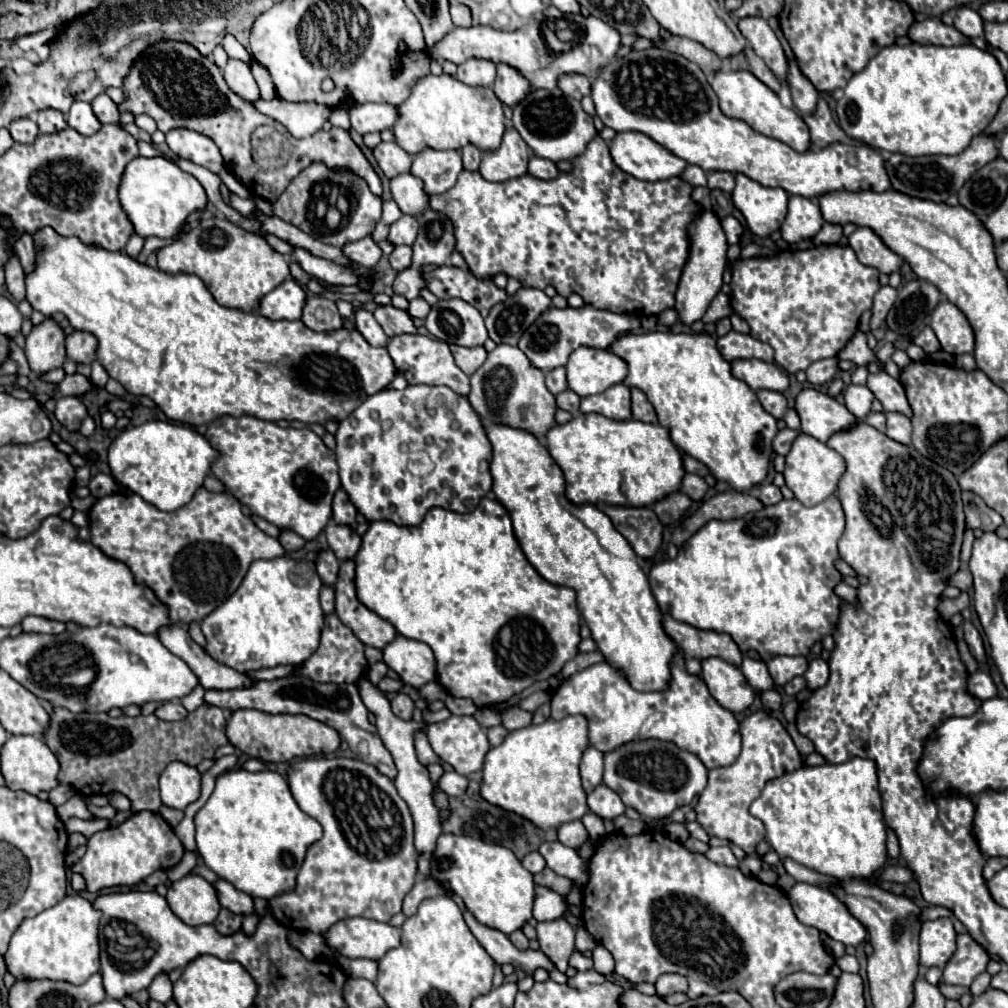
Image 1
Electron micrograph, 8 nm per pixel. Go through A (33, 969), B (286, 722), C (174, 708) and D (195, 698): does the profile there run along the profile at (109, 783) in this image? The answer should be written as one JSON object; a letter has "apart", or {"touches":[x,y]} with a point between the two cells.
{"A":"apart","B":{"touches":[226,728]},"C":{"touches":[159,717]},"D":{"touches":[196,708]}}

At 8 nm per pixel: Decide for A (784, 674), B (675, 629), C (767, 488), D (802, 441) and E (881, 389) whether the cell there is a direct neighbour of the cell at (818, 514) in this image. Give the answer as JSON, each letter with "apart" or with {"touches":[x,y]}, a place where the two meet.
{"A":{"touches":[787,655]},"B":{"touches":[706,629]},"C":{"touches":[774,503]},"D":{"touches":[812,505]},"E":"apart"}

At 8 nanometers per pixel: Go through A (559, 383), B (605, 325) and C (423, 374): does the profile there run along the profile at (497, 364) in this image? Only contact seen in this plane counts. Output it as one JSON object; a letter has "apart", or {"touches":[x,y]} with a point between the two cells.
{"A":{"touches":[545,384]},"B":{"touches":[528,359]},"C":{"touches":[470,387]}}

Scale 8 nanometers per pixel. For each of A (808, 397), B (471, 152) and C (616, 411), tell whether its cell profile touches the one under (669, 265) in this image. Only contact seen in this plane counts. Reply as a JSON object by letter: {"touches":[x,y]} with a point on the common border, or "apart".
{"A":"apart","B":{"touches":[470,170]},"C":"apart"}

